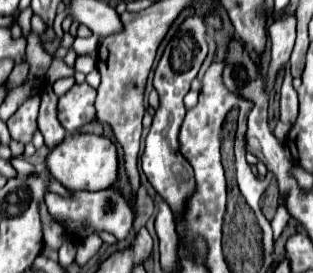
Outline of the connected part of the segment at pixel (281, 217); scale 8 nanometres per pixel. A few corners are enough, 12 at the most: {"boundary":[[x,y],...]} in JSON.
{"boundary":[[278,207],[272,229],[274,239],[280,237],[286,227],[290,213],[286,207]]}

